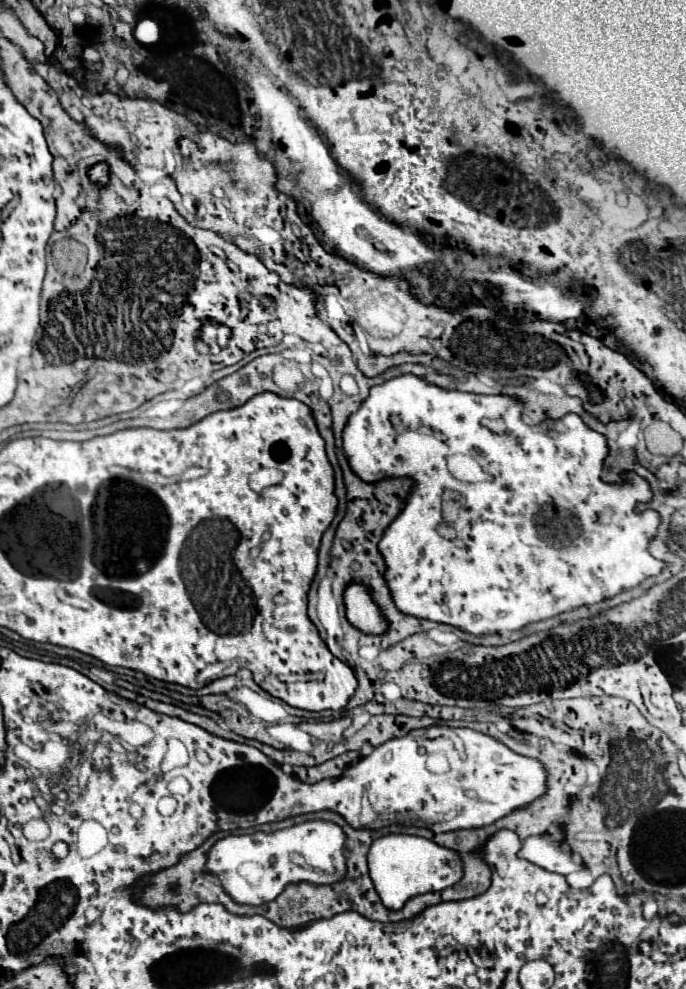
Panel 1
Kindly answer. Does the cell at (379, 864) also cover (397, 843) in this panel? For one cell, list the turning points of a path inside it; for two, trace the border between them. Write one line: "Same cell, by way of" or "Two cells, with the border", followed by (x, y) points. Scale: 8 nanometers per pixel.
Same cell, by way of (393, 854)

